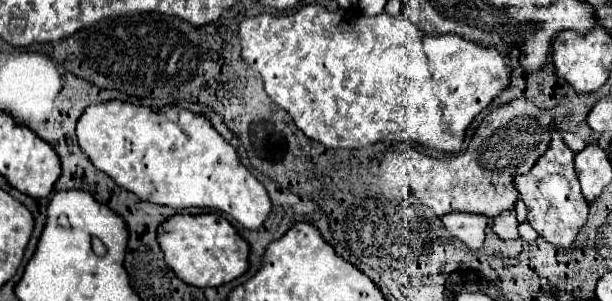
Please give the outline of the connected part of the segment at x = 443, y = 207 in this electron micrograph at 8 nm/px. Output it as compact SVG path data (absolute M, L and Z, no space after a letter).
M515 99L489 113L477 127L467 151L449 159L423 157L415 149L399 151L399 159L405 165L405 183L411 193L427 207L443 217L453 211L477 213L485 217L497 217L499 213L513 209L521 197L513 185L513 179L527 173L537 159L549 149L553 131L553 117L549 111L535 107L527 99Z

